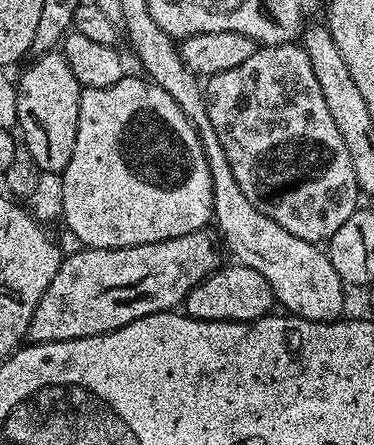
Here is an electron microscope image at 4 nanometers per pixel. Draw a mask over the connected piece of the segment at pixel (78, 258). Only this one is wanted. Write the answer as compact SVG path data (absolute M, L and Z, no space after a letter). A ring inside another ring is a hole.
M210 229L193 231L184 237L148 242L144 245L83 248L78 250L78 253L67 254L34 310L27 338L33 343L55 343L60 340L105 335L134 320L139 320L140 317L175 310L185 302L188 292L202 283L213 271L217 271L223 262L222 255L218 252L219 240L215 232L211 231Z

